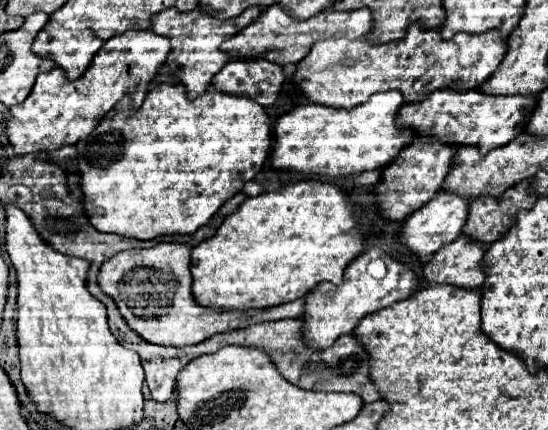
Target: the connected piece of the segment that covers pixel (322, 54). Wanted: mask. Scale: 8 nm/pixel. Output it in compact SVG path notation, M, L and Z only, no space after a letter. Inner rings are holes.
M414 23L406 31L406 39L390 41L384 45L370 45L366 39L350 41L346 37L318 41L312 45L310 53L296 65L294 83L308 97L310 103L326 105L332 109L354 109L362 105L370 95L392 89L398 89L402 97L406 97L404 103L414 103L414 101L424 101L434 89L442 89L442 85L450 85L450 81L462 81L462 89L480 87L498 69L504 55L506 55L506 41L500 39L496 31L488 31L482 35L458 33L452 39L442 41L436 29L424 31L418 23Z

